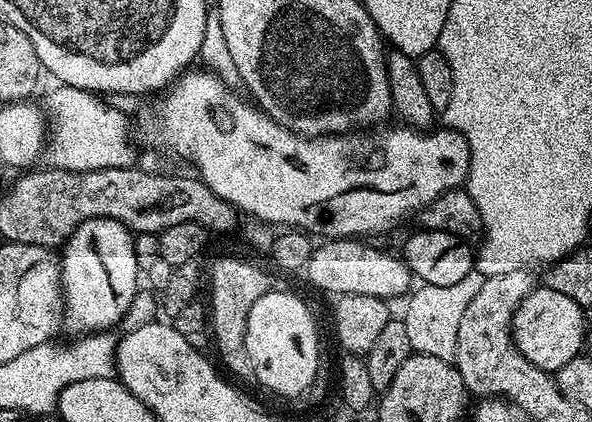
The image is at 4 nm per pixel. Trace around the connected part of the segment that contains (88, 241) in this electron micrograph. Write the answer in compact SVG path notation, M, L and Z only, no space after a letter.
M90 218L70 234L59 253L65 333L73 332L76 338L87 333L107 333L127 317L142 279L138 258L134 258L133 235L122 222L110 218Z

